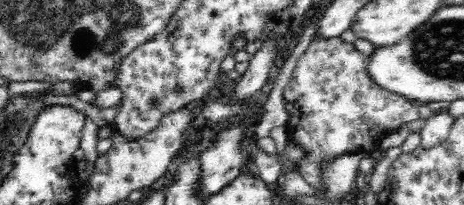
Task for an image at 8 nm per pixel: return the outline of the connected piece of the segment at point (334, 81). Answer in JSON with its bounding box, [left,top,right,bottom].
[282,37,419,187]

